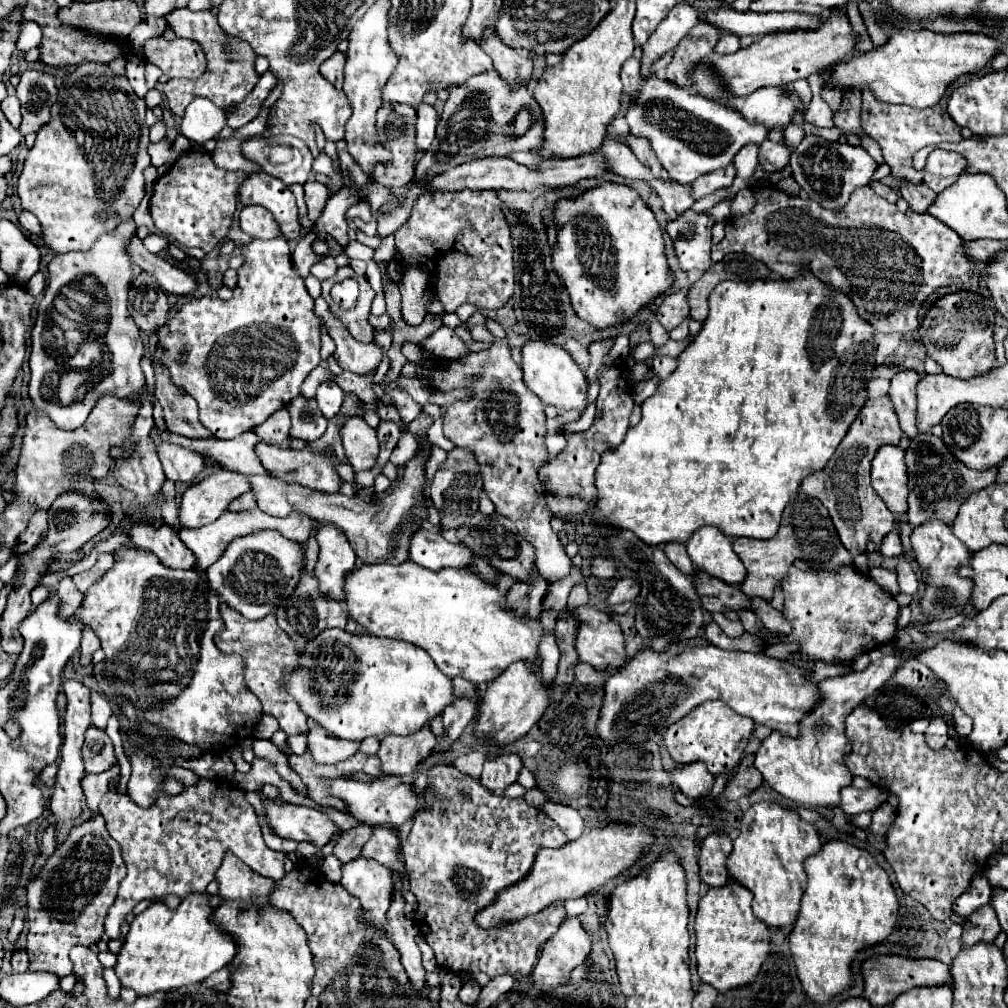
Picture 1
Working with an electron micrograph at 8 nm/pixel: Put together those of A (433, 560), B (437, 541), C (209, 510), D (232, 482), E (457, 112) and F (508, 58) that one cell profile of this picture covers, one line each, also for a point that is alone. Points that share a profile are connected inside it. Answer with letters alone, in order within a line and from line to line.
A B
C D
E
F

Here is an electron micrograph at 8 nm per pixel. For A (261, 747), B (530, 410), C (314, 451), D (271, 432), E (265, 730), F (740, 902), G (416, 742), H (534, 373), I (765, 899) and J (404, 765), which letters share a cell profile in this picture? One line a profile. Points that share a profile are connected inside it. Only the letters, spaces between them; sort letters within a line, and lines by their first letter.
A
B
C
D
E
F
G J
H
I

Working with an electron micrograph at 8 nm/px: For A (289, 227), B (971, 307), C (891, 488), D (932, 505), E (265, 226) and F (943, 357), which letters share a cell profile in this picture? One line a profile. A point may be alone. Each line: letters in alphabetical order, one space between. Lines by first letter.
A
B F
C
D
E

